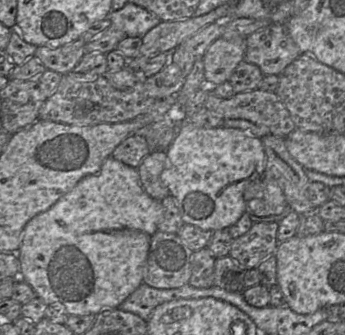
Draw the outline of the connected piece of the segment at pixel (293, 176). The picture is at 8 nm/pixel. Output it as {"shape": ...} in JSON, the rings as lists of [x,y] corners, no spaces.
{"shape":[[[268,134],[261,137],[261,141],[266,154],[265,173],[273,177],[279,183],[286,196],[290,209],[298,214],[317,212],[319,207],[314,207],[308,198],[308,185],[310,180],[305,173],[305,168],[289,153],[285,138]]]}

